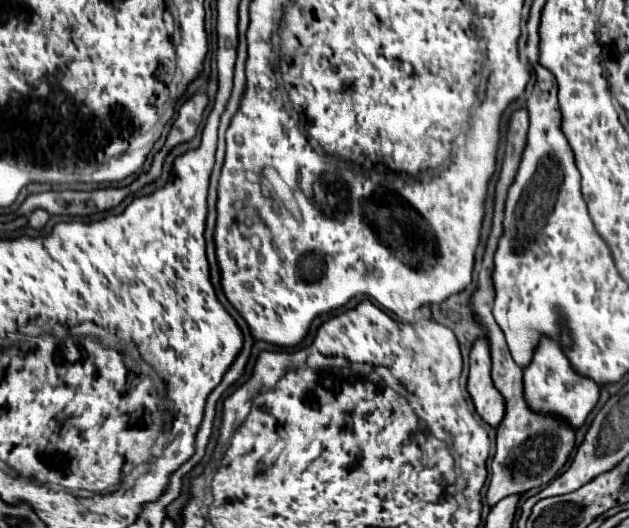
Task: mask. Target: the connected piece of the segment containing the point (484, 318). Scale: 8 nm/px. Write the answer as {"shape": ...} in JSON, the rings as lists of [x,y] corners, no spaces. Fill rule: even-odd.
{"shape":[[[518,110],[512,116],[510,130],[508,130],[508,150],[506,158],[502,164],[500,180],[496,184],[496,202],[494,202],[494,224],[492,232],[488,238],[488,246],[484,250],[484,260],[482,260],[482,270],[480,270],[480,282],[478,290],[472,294],[472,308],[484,326],[484,332],[490,340],[490,354],[492,354],[492,380],[498,392],[502,392],[506,400],[506,414],[498,426],[498,446],[496,454],[492,460],[492,480],[490,488],[486,494],[486,500],[490,506],[494,506],[500,498],[508,494],[524,494],[530,488],[546,486],[558,470],[566,464],[570,452],[574,450],[574,438],[576,438],[576,428],[570,426],[564,418],[554,416],[554,414],[544,414],[536,412],[526,404],[524,390],[522,390],[522,368],[512,360],[512,354],[506,346],[504,334],[500,326],[496,326],[494,316],[492,316],[492,302],[494,302],[494,282],[492,282],[492,270],[494,270],[494,252],[498,248],[498,240],[502,238],[502,220],[504,220],[504,204],[508,196],[508,188],[514,182],[514,176],[518,172],[522,152],[526,148],[526,136],[528,136],[528,114],[526,110]]]}

